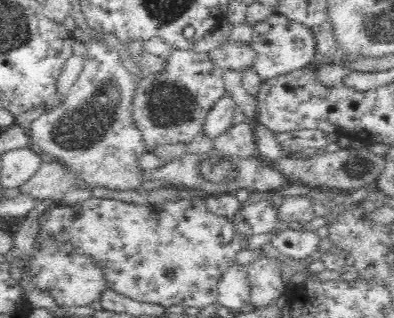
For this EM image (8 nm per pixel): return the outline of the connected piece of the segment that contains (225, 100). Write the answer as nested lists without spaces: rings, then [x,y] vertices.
[[[227,94],[217,101],[211,111],[207,112],[200,135],[214,143],[219,137],[228,133],[238,119],[238,108]]]

